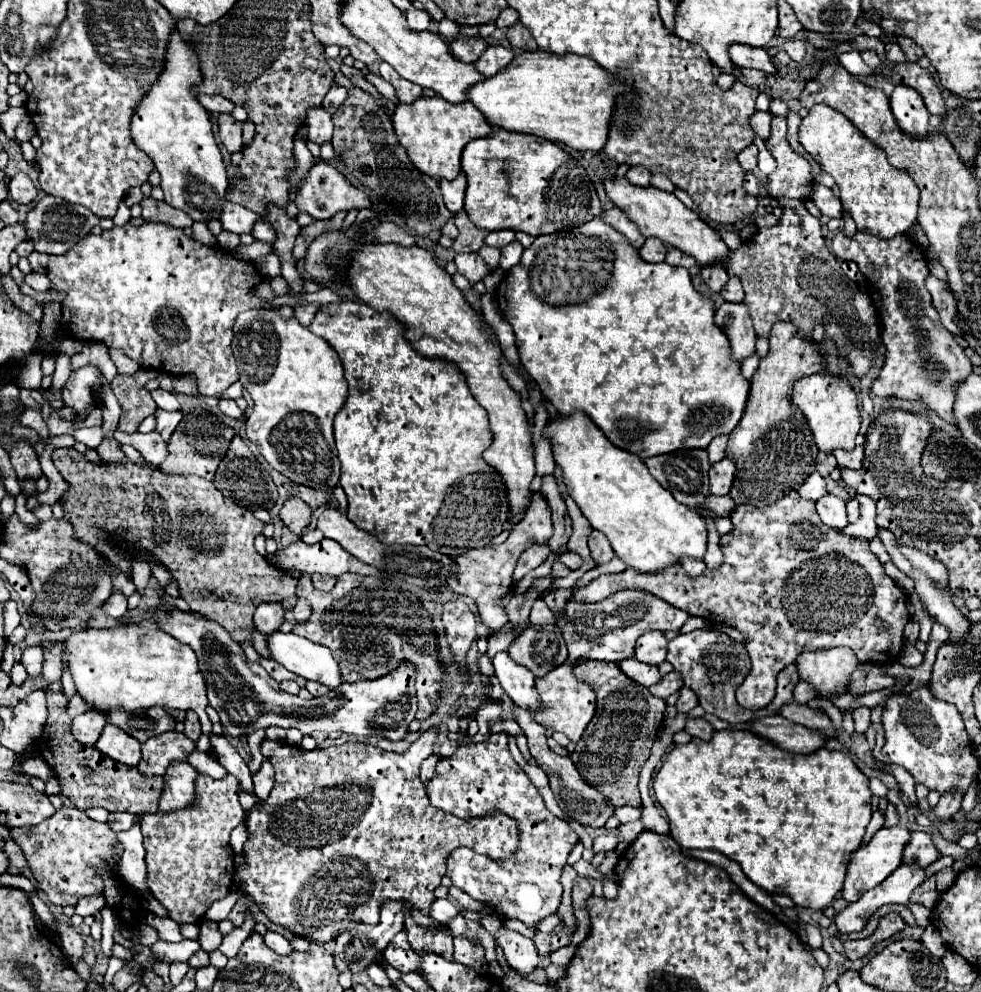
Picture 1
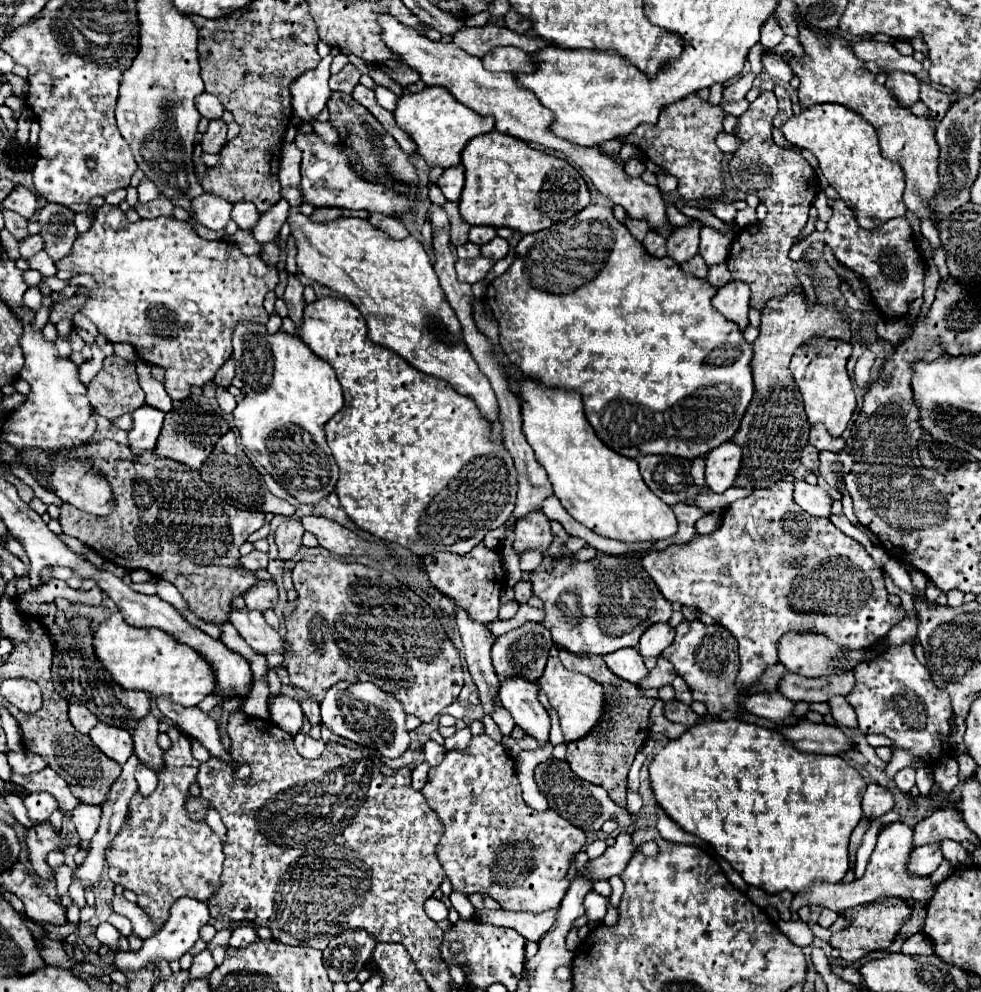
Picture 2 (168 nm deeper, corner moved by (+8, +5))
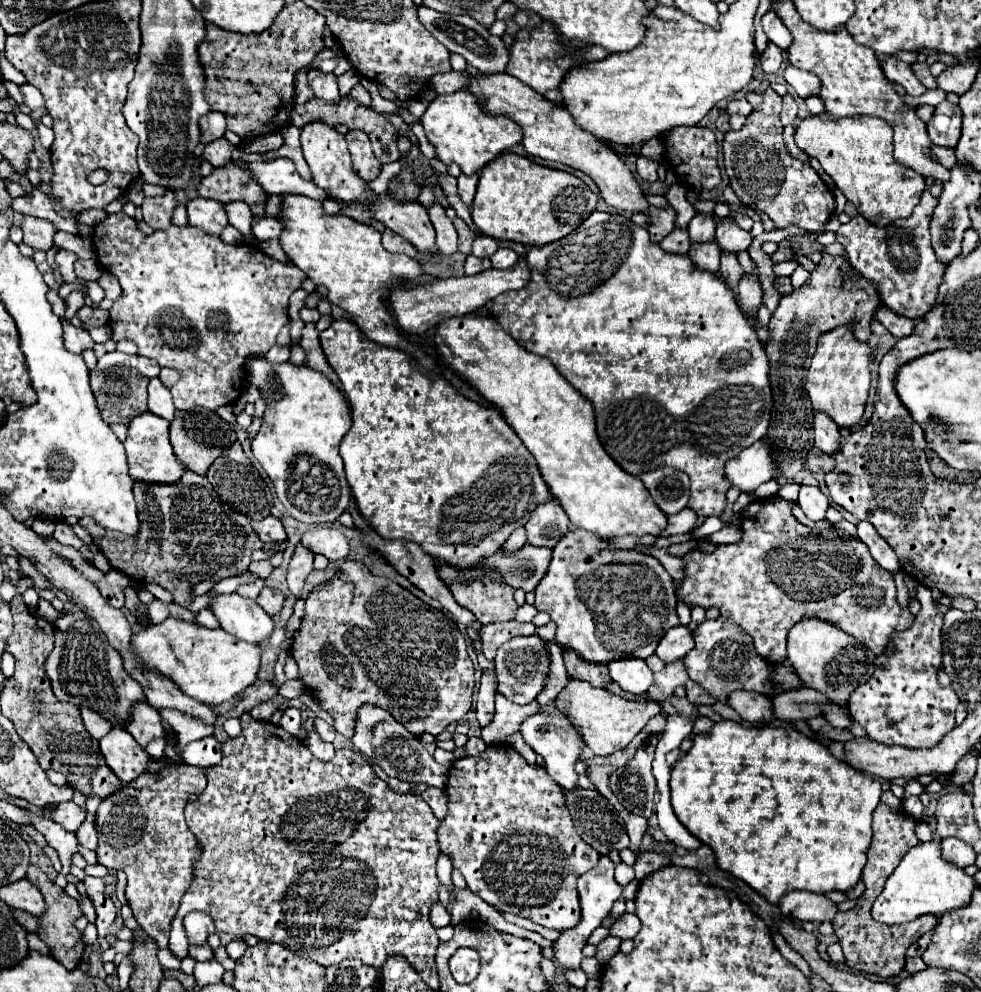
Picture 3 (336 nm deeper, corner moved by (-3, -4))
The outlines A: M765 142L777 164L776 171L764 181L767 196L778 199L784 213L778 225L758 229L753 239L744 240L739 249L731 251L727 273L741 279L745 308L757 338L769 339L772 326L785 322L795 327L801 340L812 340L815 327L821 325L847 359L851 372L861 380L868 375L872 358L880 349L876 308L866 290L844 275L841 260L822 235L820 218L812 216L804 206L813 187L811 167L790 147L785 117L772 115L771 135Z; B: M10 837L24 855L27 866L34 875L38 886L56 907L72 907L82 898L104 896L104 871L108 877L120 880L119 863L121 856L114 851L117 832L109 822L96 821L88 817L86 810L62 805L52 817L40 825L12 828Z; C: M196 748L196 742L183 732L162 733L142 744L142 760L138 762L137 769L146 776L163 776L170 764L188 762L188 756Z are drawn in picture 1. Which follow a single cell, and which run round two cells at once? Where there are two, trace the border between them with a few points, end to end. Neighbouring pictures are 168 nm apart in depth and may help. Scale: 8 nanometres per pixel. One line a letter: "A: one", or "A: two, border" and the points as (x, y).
A: one
B: one
C: one

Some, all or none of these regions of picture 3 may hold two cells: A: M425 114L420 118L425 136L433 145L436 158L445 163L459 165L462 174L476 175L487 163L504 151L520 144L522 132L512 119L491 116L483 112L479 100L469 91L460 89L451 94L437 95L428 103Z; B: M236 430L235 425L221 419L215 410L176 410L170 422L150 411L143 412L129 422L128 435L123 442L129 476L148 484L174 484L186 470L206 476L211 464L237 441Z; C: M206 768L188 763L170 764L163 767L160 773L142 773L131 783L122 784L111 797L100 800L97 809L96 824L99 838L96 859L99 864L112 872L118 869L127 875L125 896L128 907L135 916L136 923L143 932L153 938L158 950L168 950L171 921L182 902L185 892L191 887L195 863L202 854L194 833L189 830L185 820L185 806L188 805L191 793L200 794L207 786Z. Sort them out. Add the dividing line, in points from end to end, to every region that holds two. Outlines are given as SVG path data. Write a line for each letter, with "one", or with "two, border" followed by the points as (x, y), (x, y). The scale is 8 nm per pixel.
A: one
B: two, border (170, 422), (169, 442), (174, 457), (186, 469)
C: one

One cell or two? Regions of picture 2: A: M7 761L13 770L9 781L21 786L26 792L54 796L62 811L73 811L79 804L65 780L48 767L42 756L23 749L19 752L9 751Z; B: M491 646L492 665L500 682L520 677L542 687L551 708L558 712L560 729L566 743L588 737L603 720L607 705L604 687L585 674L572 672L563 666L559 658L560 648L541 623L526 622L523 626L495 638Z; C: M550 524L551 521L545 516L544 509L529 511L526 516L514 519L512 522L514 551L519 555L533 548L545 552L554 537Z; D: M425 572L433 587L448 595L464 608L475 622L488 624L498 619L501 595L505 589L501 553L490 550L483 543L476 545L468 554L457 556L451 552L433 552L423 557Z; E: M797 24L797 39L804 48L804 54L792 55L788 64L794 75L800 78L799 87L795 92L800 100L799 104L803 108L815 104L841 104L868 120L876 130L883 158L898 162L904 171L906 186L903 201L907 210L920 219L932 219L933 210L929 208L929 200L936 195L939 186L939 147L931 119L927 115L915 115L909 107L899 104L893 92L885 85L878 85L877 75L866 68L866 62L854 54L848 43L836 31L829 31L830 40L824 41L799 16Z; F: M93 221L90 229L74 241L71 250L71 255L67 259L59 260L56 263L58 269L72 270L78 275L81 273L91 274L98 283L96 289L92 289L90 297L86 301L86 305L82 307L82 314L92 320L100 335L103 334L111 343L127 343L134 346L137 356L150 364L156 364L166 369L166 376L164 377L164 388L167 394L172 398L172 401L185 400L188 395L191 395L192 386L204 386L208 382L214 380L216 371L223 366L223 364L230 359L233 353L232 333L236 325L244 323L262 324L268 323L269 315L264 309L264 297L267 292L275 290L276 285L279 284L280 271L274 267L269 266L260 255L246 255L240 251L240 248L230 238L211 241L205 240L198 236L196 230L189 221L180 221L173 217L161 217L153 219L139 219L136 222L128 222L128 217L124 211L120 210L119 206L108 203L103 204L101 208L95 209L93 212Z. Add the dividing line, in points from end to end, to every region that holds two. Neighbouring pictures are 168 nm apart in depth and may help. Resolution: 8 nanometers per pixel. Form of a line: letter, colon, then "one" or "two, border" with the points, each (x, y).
A: two, border (47, 767), (36, 772), (24, 774), (13, 771)
B: two, border (554, 645), (548, 651), (545, 667), (542, 674), (536, 680), (537, 682)
C: one
D: one
E: one
F: one

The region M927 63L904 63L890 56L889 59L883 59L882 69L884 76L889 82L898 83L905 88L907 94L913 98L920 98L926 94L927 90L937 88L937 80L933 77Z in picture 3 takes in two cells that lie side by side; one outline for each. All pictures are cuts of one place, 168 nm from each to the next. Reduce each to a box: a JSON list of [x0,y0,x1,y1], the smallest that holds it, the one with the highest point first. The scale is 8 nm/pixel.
[[882,56,927,98],[910,63,937,90]]

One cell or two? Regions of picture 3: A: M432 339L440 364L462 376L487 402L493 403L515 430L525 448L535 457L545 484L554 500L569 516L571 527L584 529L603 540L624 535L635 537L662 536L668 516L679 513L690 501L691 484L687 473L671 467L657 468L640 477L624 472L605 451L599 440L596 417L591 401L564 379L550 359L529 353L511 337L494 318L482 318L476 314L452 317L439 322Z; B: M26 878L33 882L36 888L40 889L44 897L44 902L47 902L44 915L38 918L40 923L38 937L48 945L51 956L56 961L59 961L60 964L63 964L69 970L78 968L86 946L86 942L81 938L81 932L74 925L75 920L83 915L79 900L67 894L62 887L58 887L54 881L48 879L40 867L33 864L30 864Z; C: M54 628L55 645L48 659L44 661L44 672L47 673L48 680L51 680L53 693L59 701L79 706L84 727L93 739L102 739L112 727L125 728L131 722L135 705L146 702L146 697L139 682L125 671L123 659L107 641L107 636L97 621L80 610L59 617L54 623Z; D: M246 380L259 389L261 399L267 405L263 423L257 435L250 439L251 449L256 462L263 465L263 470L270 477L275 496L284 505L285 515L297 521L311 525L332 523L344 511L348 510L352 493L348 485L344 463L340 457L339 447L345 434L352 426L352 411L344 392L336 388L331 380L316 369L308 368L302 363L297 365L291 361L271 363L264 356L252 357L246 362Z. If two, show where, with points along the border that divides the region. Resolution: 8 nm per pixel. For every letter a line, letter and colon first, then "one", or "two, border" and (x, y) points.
A: two, border (640, 477), (651, 499), (668, 515)
B: one
C: two, border (80, 708), (91, 708), (112, 726)
D: one

